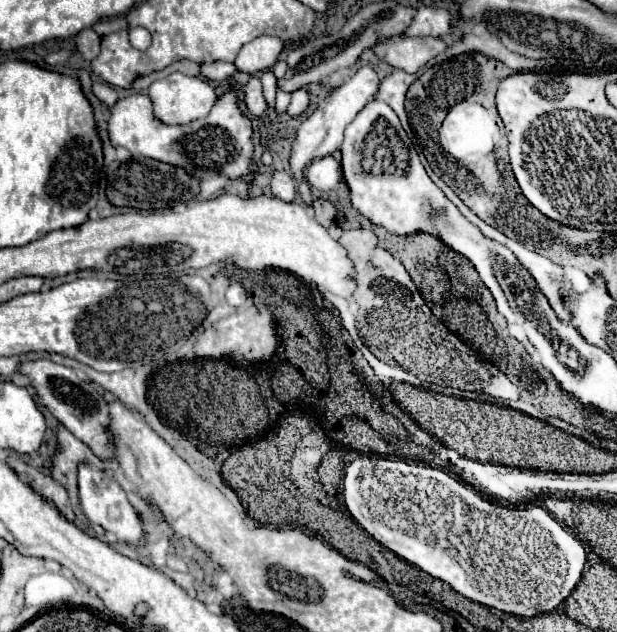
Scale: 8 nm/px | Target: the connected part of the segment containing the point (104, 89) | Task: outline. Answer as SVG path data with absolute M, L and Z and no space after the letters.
M99 81L99 83L93 83L91 91L95 93L95 97L97 97L101 103L105 103L105 105L109 105L109 107L117 101L117 91L115 91L113 87L101 83L101 81Z

